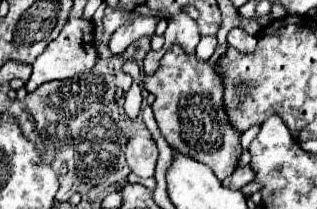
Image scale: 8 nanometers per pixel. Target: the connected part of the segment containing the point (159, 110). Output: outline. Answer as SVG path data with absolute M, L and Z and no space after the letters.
M173 45L173 49L161 59L159 71L153 77L145 77L145 89L155 95L155 103L151 105L155 121L171 149L209 165L217 179L225 179L235 171L241 157L241 133L237 133L227 121L221 99L223 83L215 73L215 65L197 61L193 55L185 55Z

